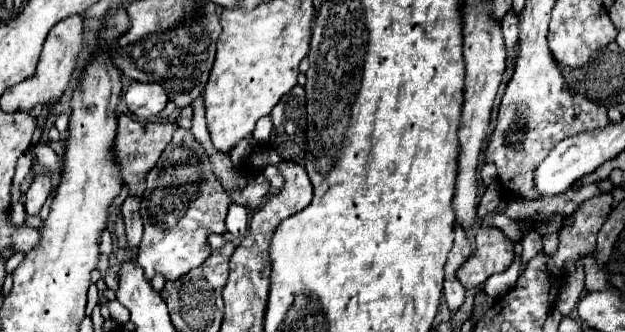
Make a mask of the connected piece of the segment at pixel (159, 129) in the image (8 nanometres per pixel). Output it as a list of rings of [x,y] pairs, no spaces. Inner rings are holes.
[[[118,115],[118,131],[116,131],[116,139],[114,139],[114,159],[116,165],[120,167],[120,177],[122,177],[122,185],[130,191],[130,197],[142,197],[144,193],[144,177],[146,173],[156,165],[156,161],[160,159],[164,147],[170,143],[172,133],[178,129],[176,123],[164,123],[164,121],[134,121],[128,115]]]

